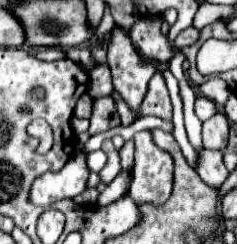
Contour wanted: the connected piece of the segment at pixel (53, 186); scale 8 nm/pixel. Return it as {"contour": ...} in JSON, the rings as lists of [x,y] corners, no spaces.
{"contour":[[[76,151],[70,161],[58,171],[48,171],[34,179],[30,189],[30,203],[36,207],[50,207],[64,197],[76,197],[86,189],[88,165],[82,151]]]}

